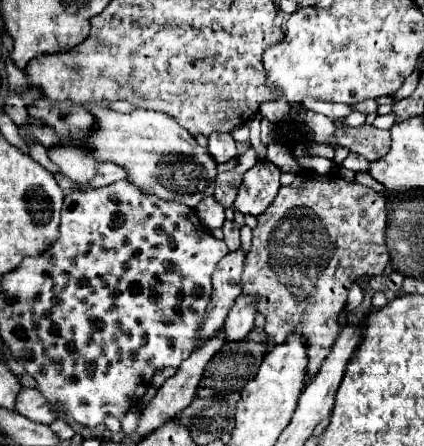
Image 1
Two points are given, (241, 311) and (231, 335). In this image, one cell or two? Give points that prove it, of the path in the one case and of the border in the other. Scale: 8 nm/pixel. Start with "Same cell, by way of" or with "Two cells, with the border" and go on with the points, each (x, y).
Same cell, by way of (246, 326)

